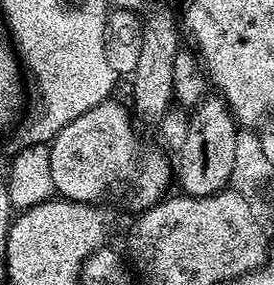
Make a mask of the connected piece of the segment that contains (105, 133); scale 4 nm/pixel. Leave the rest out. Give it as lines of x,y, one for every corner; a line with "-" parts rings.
108,101
89,109
89,113
81,113
77,121
69,121
69,125
65,125
65,129
61,129
61,133
57,133
57,137
51,140
49,144
51,180
56,192
62,198
92,205
103,201
103,198
120,183
128,205
135,210
135,213
142,213
168,194
167,186
170,183
172,186
173,183
173,163
172,160
166,159
168,156
158,146
154,145
148,151
143,151
142,145
139,144
139,135
131,124
132,112
130,110
127,112
121,104
115,102

